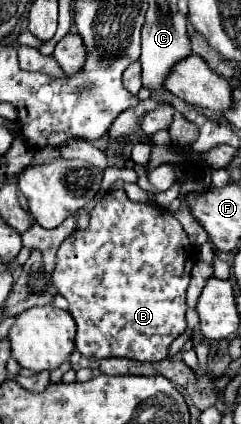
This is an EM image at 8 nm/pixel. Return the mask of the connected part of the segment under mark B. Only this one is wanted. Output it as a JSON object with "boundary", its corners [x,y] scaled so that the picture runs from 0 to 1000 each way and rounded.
{"boundary":[[[510,443],[469,448],[461,458],[427,462],[402,486],[369,500],[378,524],[353,542],[320,542],[295,557],[278,557],[245,590],[237,590],[237,623],[220,637],[220,670],[237,675],[245,693],[261,703],[278,703],[286,712],[286,741],[303,745],[311,764],[320,764],[320,792],[311,792],[311,816],[320,825],[369,844],[369,849],[427,849],[427,844],[535,844],[535,849],[577,849],[577,854],[660,854],[693,840],[710,807],[768,778],[776,759],[768,759],[768,731],[776,731],[776,675],[784,675],[784,651],[793,651],[793,632],[809,618],[809,585],[784,566],[784,557],[768,552],[759,533],[743,528],[743,519],[685,491],[660,486],[627,486],[627,481],[577,481],[577,476],[544,476],[519,458]]]}

